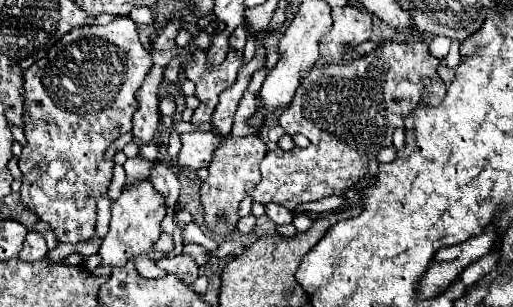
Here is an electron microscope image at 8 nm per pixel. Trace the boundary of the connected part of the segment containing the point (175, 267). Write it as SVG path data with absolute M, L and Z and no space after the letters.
M185 255L165 257L165 259L157 261L157 267L165 269L167 273L177 275L177 277L183 279L187 285L191 285L191 283L199 277L199 267L195 265L195 261L193 261L191 257L185 257Z

